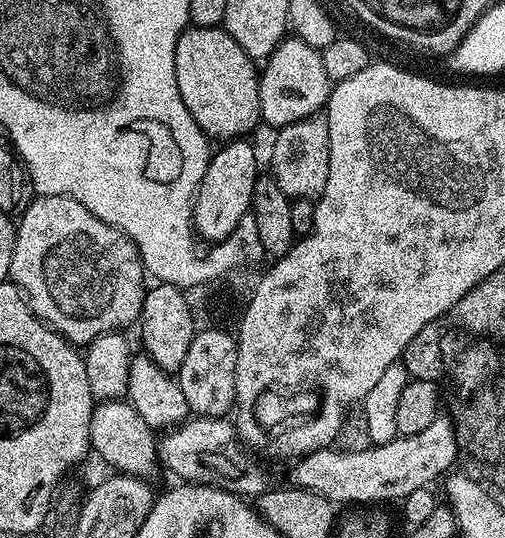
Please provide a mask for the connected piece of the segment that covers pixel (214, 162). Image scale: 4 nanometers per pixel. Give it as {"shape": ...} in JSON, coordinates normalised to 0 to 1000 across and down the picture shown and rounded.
{"shape":[[[491,257],[457,258],[436,268],[438,273],[420,283],[414,312],[402,336],[390,346],[390,364],[382,370],[382,426],[400,446],[416,454],[434,452],[465,428],[481,411],[485,400],[495,398],[501,381],[501,353],[513,331],[509,318],[509,281],[493,268]]]}

